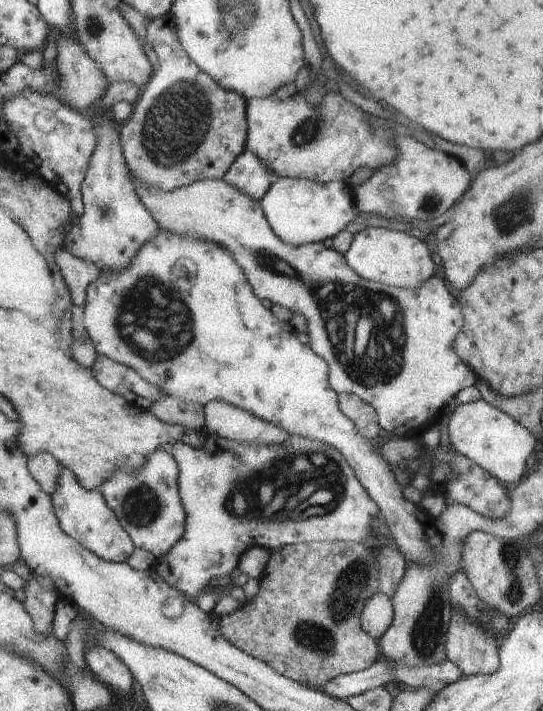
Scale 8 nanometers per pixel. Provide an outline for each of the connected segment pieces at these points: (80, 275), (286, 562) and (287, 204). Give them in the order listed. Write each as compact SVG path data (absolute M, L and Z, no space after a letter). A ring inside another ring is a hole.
M66 248L54 252L54 262L71 293L72 303L84 308L88 286L99 278L99 269L92 262L76 258L76 254L70 254Z
M341 541L310 542L283 547L271 553L266 568L264 568L257 580L260 584L260 589L253 598L246 599L244 604L242 604L238 610L234 610L232 614L228 614L228 616L224 616L224 618L219 617L218 627L220 628L220 632L222 632L222 635L230 644L236 646L239 650L268 664L268 666L285 678L316 690L322 688L322 686L330 682L330 680L334 680L340 676L367 670L382 657L379 642L362 629L360 622L360 614L362 613L364 604L366 604L366 600L368 600L374 592L379 592L376 553L367 550L361 543L344 543Z
M280 177L278 182L272 183L260 204L276 236L292 246L334 239L339 232L347 230L346 226L359 215L348 181L321 184L309 179Z

